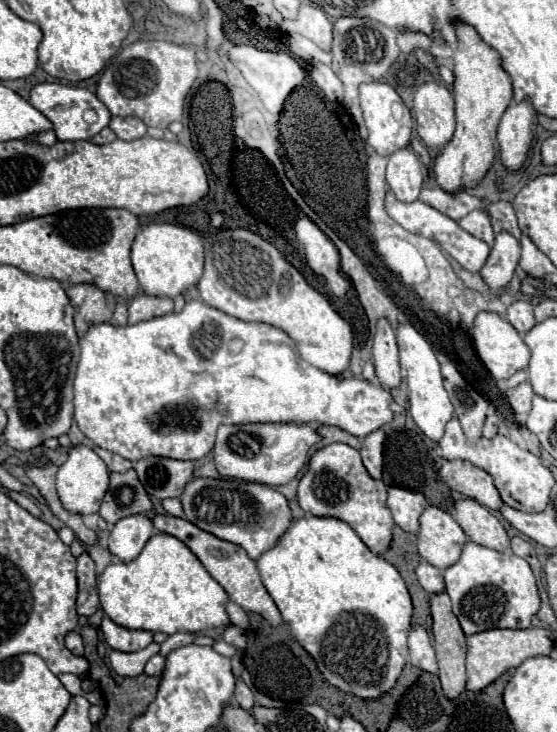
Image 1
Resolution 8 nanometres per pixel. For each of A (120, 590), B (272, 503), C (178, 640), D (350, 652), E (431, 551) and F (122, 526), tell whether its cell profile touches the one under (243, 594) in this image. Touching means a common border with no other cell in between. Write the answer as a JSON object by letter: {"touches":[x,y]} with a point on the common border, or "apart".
{"A":{"touches":[198,559]},"B":{"touches":[220,538]},"C":"apart","D":{"touches":[268,592]},"E":"apart","F":{"touches":[153,524]}}

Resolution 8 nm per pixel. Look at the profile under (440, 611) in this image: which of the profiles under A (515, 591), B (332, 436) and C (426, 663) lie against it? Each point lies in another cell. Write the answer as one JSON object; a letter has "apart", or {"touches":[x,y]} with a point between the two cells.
{"A":{"touches":[454,613]},"B":"apart","C":{"touches":[434,651]}}

